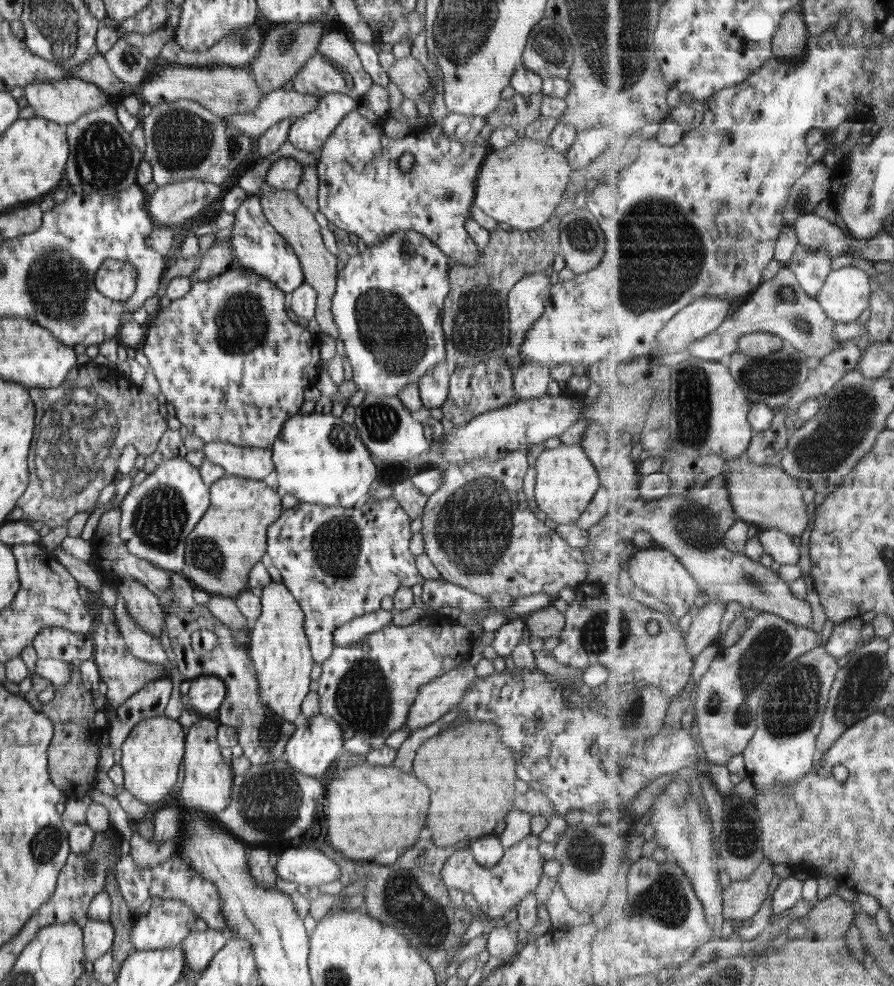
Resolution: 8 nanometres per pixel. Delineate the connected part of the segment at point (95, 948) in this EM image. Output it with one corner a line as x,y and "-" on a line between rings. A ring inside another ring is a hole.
89,920
82,928
84,954
94,962
111,950
114,940
114,927
109,922

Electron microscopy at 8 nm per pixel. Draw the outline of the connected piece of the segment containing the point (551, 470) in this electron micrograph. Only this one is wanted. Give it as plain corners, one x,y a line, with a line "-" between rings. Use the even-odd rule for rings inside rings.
561,443
558,447
544,449
536,458
536,483
533,499
544,514
548,523
574,524
594,498
600,488
600,476
590,456
580,444

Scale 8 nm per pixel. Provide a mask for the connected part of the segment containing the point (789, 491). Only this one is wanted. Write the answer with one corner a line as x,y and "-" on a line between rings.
744,456
728,460
728,480
732,500
742,519
761,528
780,527
801,536
810,526
810,512
804,498
801,478
790,474
783,466
754,463

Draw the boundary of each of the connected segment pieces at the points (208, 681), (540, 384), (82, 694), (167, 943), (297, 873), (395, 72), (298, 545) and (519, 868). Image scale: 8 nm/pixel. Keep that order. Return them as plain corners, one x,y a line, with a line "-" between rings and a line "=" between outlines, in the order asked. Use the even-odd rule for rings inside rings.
201,675
191,680
187,696
191,709
204,717
217,712
226,693
226,685
217,676
=
536,361
525,362
513,375
513,382
521,391
521,398
544,394
551,379
551,369
=
71,664
72,676
69,685
65,685
54,691
54,698
47,704
42,704
38,694
52,686
51,682
36,674
32,677
32,688
26,694
26,700
30,706
45,712
53,724
53,736
48,746
48,772
52,782
67,798
81,798
90,795
96,788
95,776
98,771
100,756
99,739
105,733
105,729
99,729
94,723
96,709
94,702
88,704
88,692
82,683
82,675
79,664
-
56,704
70,704
70,706
56,706
=
180,899
162,900
132,924
130,941
133,950
158,950
181,947
182,940
194,929
194,909
=
279,848
275,856
277,876
307,886
319,886
341,880
342,871
326,853
316,848
=
412,55
396,59
387,74
392,82
398,86
403,97
412,99
417,105
420,117
431,114
430,106
423,100
422,93
430,85
430,77
424,66
=
392,496
384,500
364,500
354,508
298,503
293,508
283,509
278,520
268,527
266,560
280,570
282,584
301,607
304,614
303,628
316,663
323,664
335,648
334,629
377,611
381,608
382,599
385,596
393,597
398,588
424,582
415,564
415,556
409,549
413,535
411,521
402,505
=
528,833
520,842
505,849
504,856
492,868
484,868
482,864
478,864
470,847
460,849
445,861
441,871
442,879
446,883
446,888
468,890
489,918
504,918
508,910
517,908
524,895
535,892
543,876
545,860
538,850
540,843
538,835

